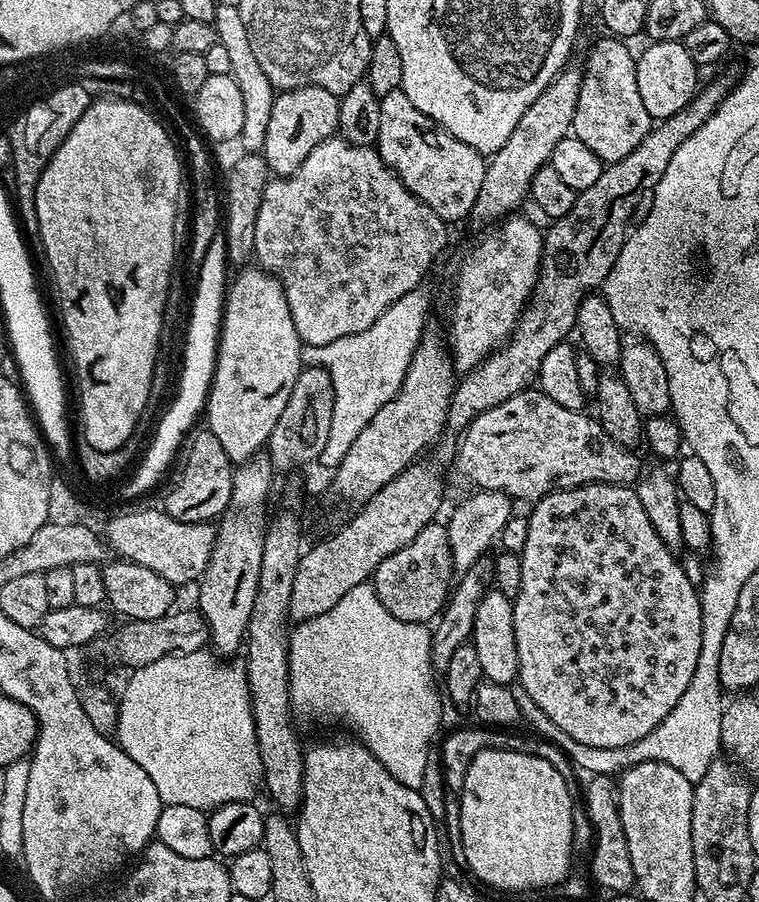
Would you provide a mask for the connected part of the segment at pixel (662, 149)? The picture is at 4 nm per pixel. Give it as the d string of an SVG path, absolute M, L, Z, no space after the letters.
M720 76L708 85L701 87L692 101L678 114L659 121L638 142L638 146L626 158L607 165L604 172L586 190L578 193L570 214L551 221L544 232L544 249L540 251L540 276L536 279L535 289L520 319L516 321L512 335L502 347L489 354L477 368L463 373L457 383L452 401L448 407L449 429L459 434L467 428L468 423L478 414L514 398L514 394L529 391L537 383L542 358L554 350L554 346L565 343L568 335L573 335L576 326L576 315L584 297L593 290L599 289L622 246L628 241L630 231L628 219L636 208L640 196L647 197L656 184L666 174L674 150L706 122L718 110L718 106L736 87L737 77Z

